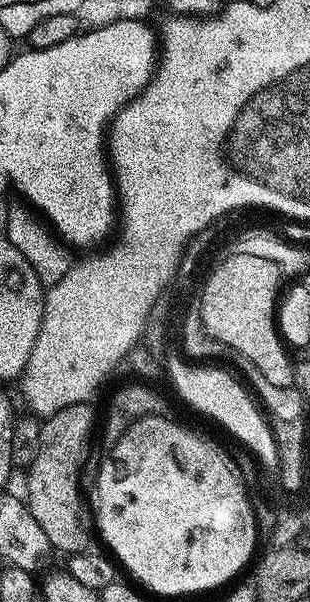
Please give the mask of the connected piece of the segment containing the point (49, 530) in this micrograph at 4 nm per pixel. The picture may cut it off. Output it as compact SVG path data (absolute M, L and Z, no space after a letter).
M93 403L64 406L54 416L41 421L40 450L30 464L26 476L24 501L32 517L47 535L51 549L73 554L87 551L86 532L82 529L82 492L78 489L78 475L86 456L86 443L94 428Z

